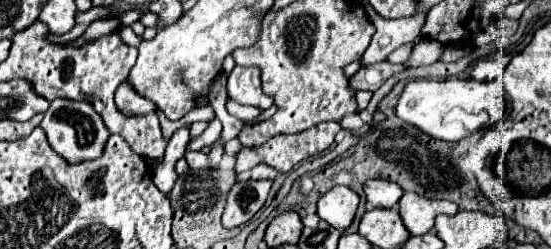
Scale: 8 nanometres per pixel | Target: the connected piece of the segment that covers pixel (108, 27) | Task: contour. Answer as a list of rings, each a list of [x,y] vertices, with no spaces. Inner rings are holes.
[[[116,18],[114,22],[92,22],[88,28],[86,28],[86,32],[82,34],[82,38],[78,38],[76,40],[76,44],[82,44],[82,42],[86,42],[86,40],[92,40],[92,38],[98,38],[98,36],[104,36],[104,34],[108,34],[108,32],[112,32],[112,30],[116,30],[120,26],[120,18]]]

